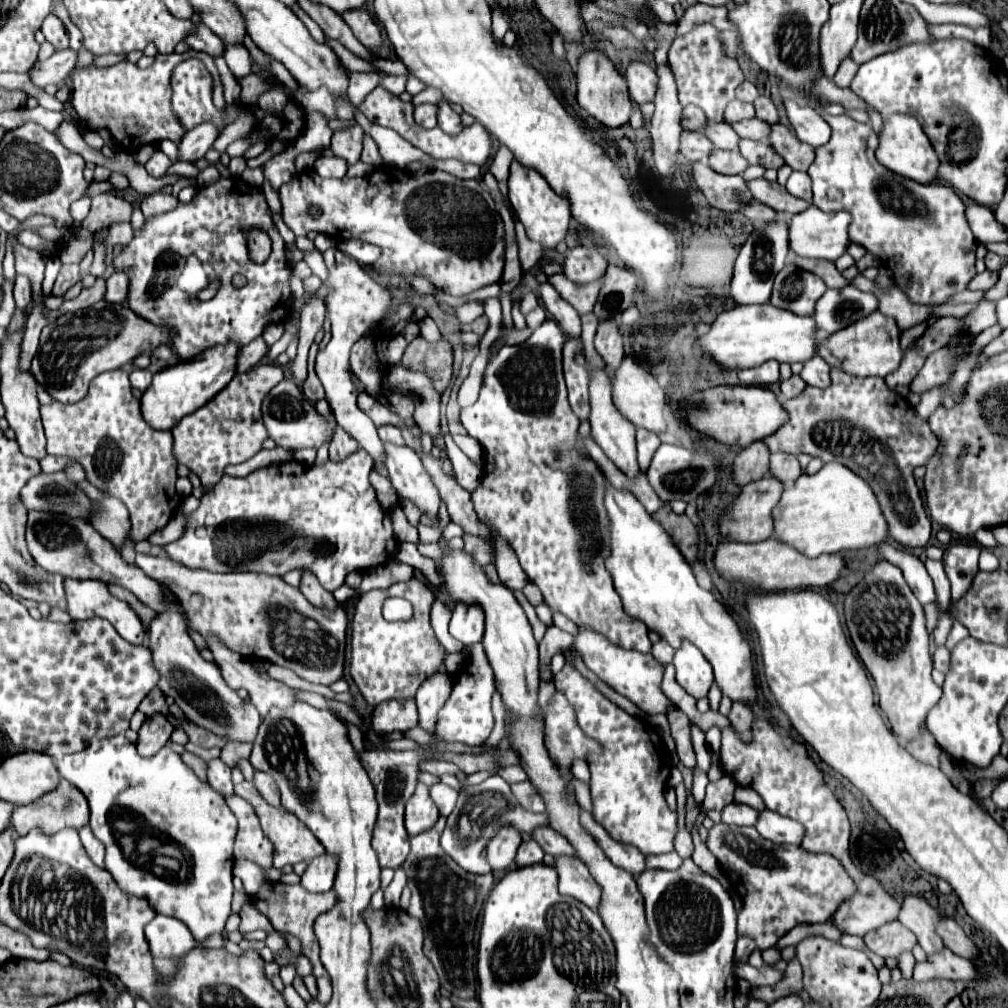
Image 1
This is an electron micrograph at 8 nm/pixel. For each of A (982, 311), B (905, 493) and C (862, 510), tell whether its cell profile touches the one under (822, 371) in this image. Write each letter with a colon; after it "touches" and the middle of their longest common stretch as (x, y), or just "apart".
A: apart
B: touches (827, 386)
C: apart

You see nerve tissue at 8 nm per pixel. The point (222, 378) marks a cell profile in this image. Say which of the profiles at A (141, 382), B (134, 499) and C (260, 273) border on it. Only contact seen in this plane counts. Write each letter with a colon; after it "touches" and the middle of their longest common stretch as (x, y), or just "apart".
A: touches (150, 383)
B: touches (146, 421)
C: touches (210, 347)

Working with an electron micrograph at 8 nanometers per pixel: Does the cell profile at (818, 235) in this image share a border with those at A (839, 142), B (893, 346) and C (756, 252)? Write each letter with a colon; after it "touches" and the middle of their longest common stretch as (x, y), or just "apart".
A: touches (837, 211)
B: apart
C: touches (787, 236)

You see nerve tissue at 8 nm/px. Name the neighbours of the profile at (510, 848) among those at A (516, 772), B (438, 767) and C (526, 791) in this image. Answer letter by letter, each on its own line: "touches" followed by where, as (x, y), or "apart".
A: apart
B: apart
C: apart

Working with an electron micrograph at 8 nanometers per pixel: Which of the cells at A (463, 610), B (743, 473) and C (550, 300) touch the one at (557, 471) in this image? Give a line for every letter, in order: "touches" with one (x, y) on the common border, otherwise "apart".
A: apart
B: apart
C: touches (558, 325)

